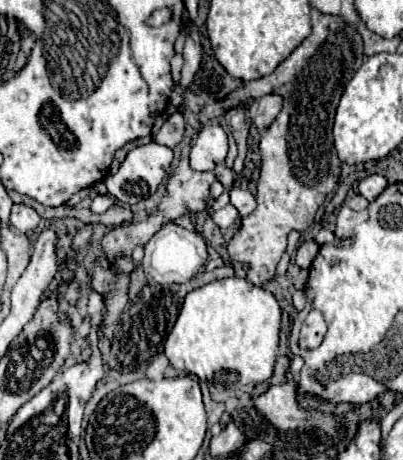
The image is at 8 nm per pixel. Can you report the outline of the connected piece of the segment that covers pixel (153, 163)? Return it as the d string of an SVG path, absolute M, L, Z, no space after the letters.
M148 142L148 144L144 144L144 146L134 148L134 150L126 156L126 160L122 162L120 170L118 170L116 174L108 176L108 178L104 180L104 184L106 184L108 192L110 192L110 196L114 196L120 204L124 204L124 206L126 206L126 204L128 204L128 206L136 206L138 202L150 198L150 196L158 190L158 186L160 186L162 180L166 178L166 172L168 172L168 168L170 168L170 164L172 164L172 150L166 148L166 146L160 146L160 144L156 144L156 142Z

